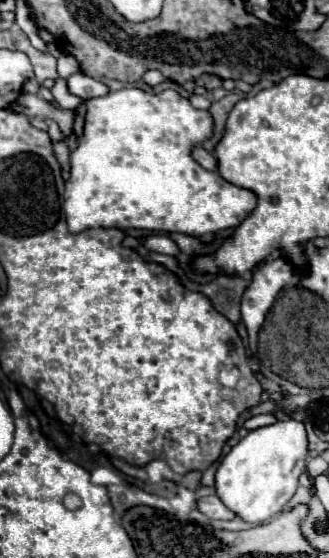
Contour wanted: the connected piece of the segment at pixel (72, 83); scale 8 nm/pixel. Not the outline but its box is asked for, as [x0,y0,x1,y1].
[67,72,109,100]

